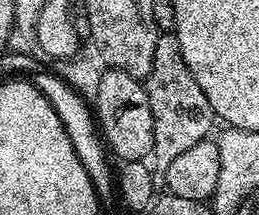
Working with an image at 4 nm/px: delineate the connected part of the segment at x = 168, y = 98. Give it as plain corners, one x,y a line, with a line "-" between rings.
161,32
156,41
155,56
152,57
152,70
145,79
149,109
153,121
152,167
156,174
153,183
156,187
163,184
165,171
173,158
196,145
197,141
207,138
212,132
212,123
216,121
214,110
208,97
197,84
191,70
180,53
180,41
173,32

